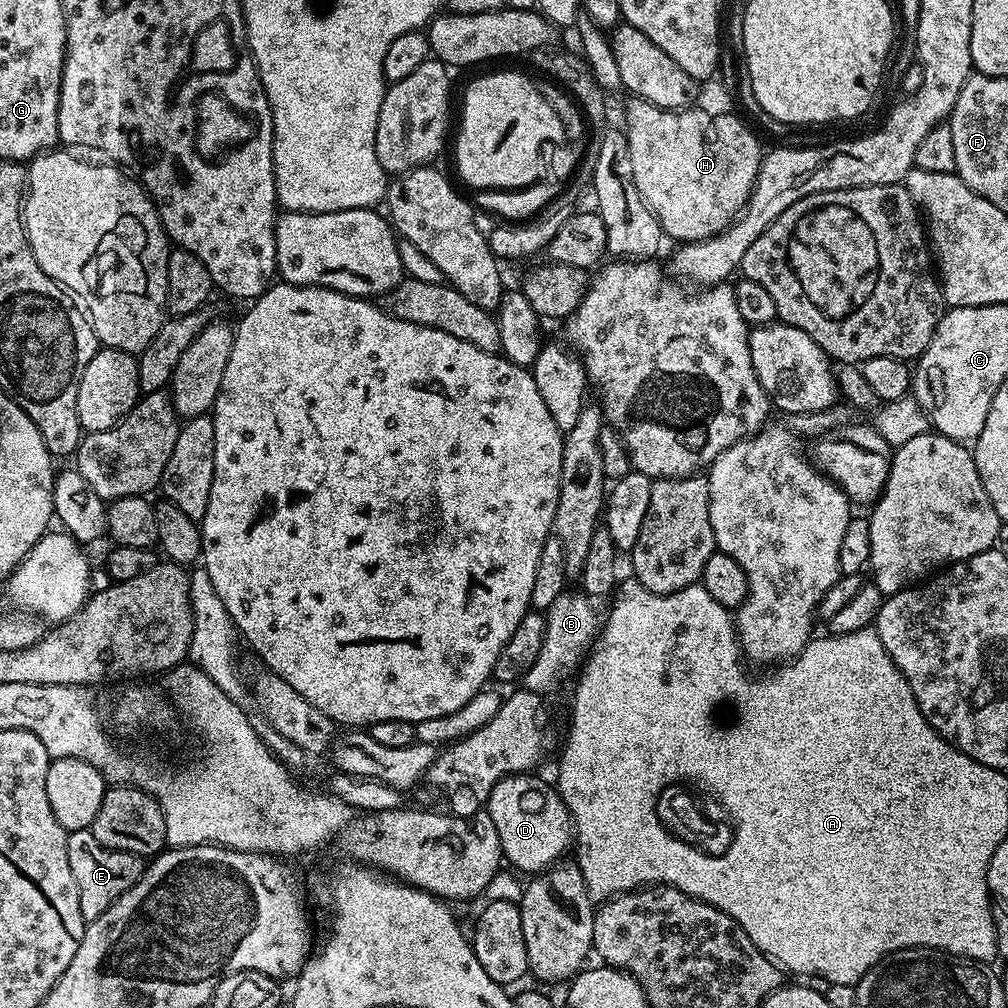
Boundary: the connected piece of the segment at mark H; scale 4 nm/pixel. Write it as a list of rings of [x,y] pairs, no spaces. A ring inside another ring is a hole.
[[[632,98],[629,101],[623,127],[630,146],[630,166],[634,166],[634,186],[638,186],[638,194],[642,194],[646,206],[656,215],[661,233],[680,244],[693,244],[730,227],[743,212],[760,173],[759,138],[736,114],[715,117],[697,106],[665,110],[645,100]]]

